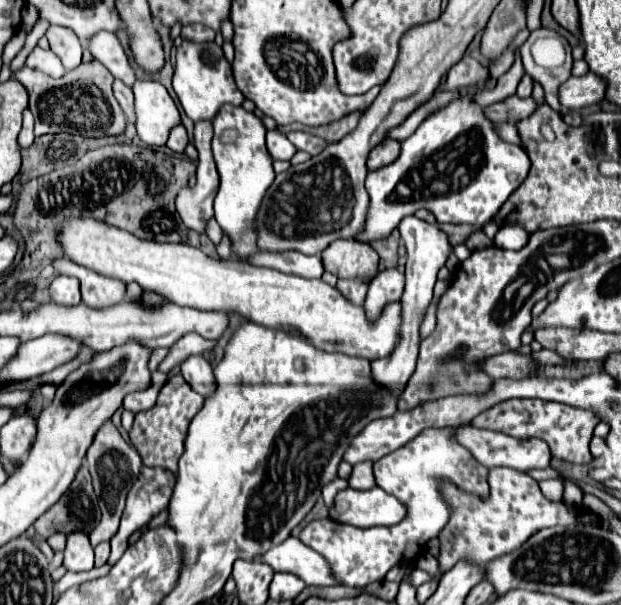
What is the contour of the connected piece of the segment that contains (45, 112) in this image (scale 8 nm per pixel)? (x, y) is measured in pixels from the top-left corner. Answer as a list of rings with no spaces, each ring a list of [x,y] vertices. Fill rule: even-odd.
[[[82,62],[78,68],[66,72],[62,78],[50,78],[44,72],[22,68],[16,72],[16,80],[22,82],[30,94],[30,110],[36,120],[36,136],[42,134],[78,134],[84,138],[102,138],[102,136],[120,136],[126,130],[126,118],[120,104],[114,100],[112,82],[114,76],[98,64]]]

